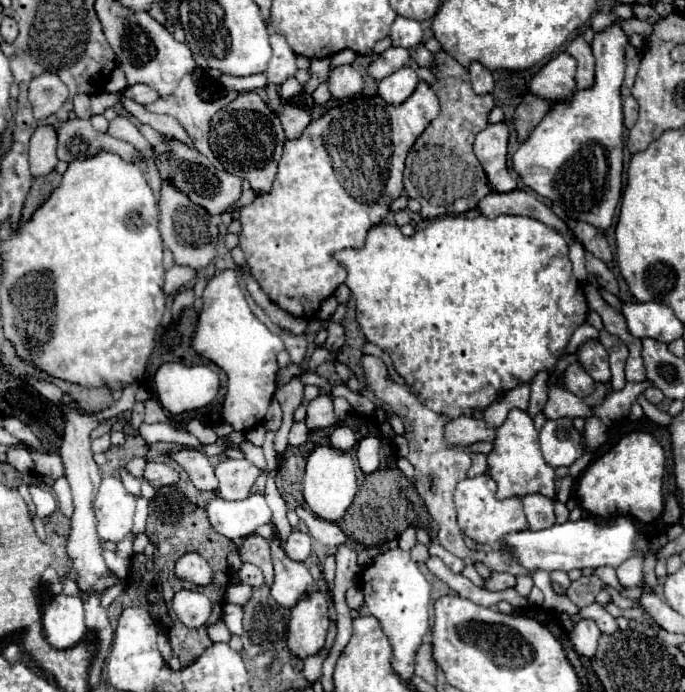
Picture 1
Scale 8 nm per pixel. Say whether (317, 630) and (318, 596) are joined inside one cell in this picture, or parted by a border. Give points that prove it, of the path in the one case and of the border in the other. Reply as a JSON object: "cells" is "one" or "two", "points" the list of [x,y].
{"cells":"one","points":[[313,610]]}

